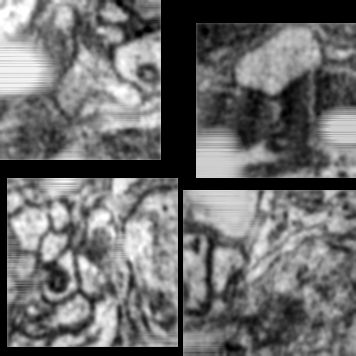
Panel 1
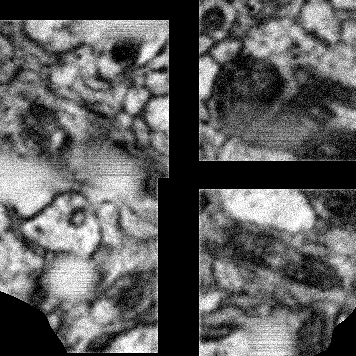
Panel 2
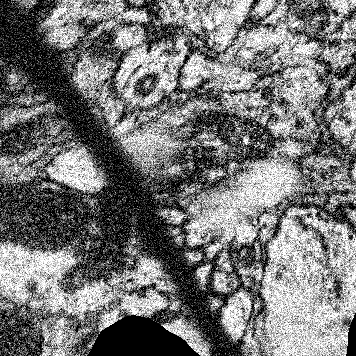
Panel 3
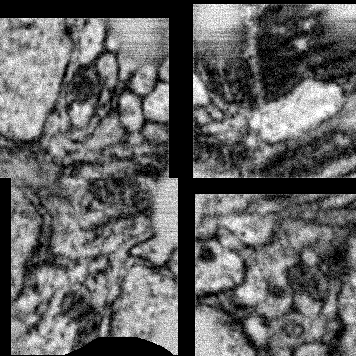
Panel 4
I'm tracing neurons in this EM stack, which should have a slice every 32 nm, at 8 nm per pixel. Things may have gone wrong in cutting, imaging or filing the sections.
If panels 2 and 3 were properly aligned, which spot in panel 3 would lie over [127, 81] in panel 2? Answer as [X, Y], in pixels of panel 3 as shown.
[221, 238]

